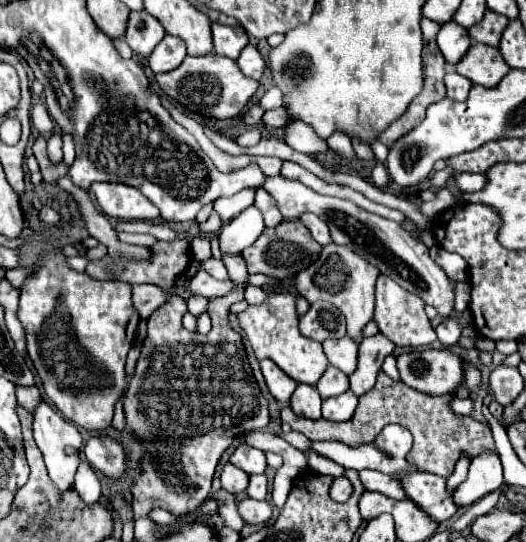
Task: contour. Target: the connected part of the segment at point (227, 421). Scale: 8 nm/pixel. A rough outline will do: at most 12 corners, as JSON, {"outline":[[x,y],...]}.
{"outline":[[172,297],[148,317],[126,421],[144,443],[134,519],[186,515],[210,495],[234,437],[268,403],[228,309],[182,327]]}

